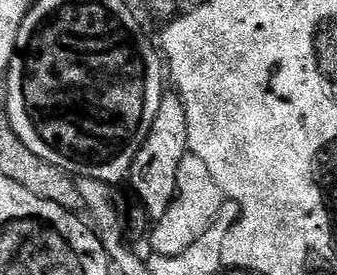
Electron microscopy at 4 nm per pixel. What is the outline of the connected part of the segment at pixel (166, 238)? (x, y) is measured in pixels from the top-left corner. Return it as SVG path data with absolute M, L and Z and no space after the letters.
M192 153L187 154L178 167L178 188L174 200L166 216L155 219L151 227L151 253L158 256L178 256L181 252L186 252L186 248L191 248L206 233L206 228L214 224L225 201L224 194L218 188L214 176L210 176L210 168L206 168L206 163L198 160L198 156Z

